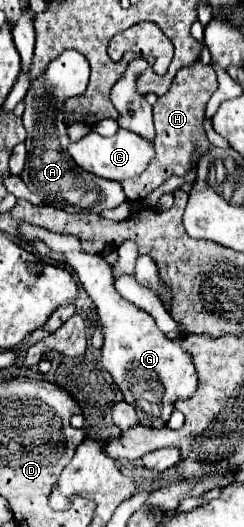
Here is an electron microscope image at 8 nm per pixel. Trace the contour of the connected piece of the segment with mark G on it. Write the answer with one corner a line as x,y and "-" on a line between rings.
22,225
22,233
32,239
40,237
50,249
64,253
66,263
74,267
80,283
86,293
98,307
98,315
104,331
104,347
102,347
102,365
110,371
116,385
124,393
124,399
136,407
140,425
162,429
174,411
174,403
182,397
188,397
196,391
196,371
180,347
180,341
170,341
158,329
156,321
142,309
134,307
126,299
122,299
112,285
112,267
102,255
84,253
78,245
76,237
66,237
58,233
46,233
40,227

